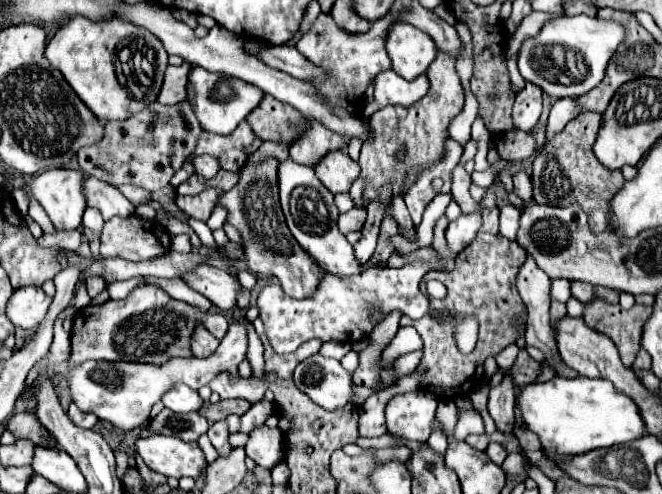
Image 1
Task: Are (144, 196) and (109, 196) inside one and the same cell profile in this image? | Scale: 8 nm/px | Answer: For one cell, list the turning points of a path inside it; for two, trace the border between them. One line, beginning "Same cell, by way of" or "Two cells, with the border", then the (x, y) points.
Two cells, with the border (117, 186), (117, 188), (122, 192), (122, 195), (125, 195), (131, 201), (131, 204), (134, 204), (135, 208)

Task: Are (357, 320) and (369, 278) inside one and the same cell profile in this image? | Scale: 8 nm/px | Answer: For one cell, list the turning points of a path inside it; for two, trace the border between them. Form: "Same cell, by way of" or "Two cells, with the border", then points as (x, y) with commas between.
Same cell, by way of (356, 299)

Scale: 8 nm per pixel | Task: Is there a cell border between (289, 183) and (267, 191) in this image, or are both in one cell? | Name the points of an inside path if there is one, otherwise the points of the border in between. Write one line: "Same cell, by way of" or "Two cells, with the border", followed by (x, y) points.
Two cells, with the border (281, 163), (278, 167), (278, 183), (282, 211), (294, 239), (313, 260)

